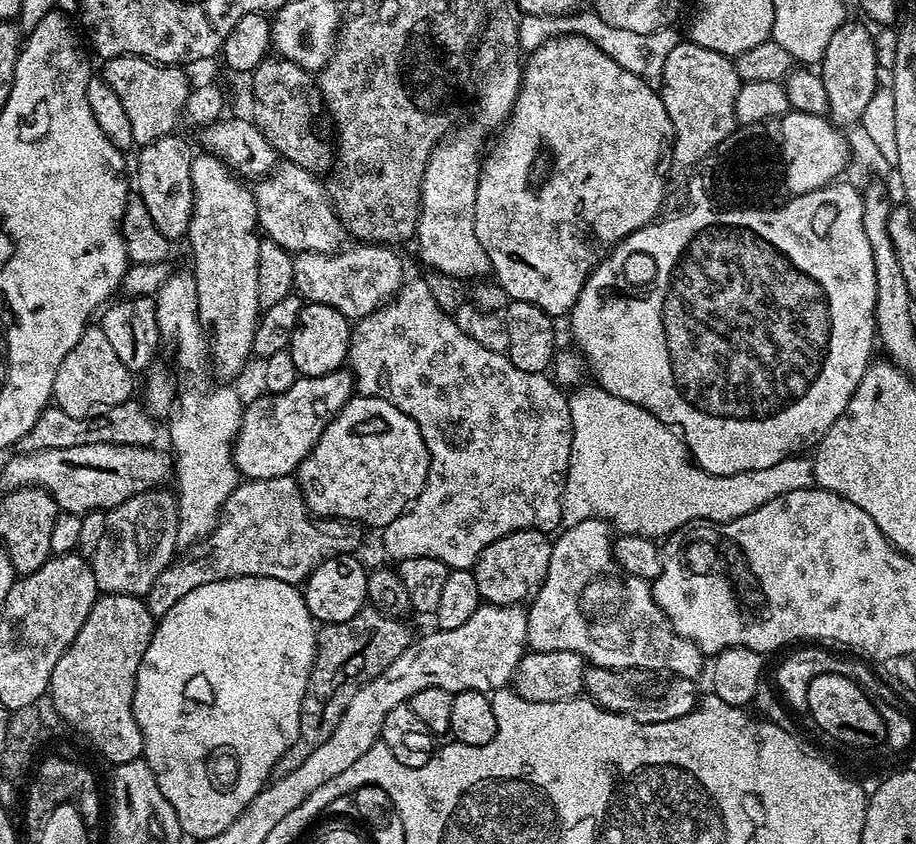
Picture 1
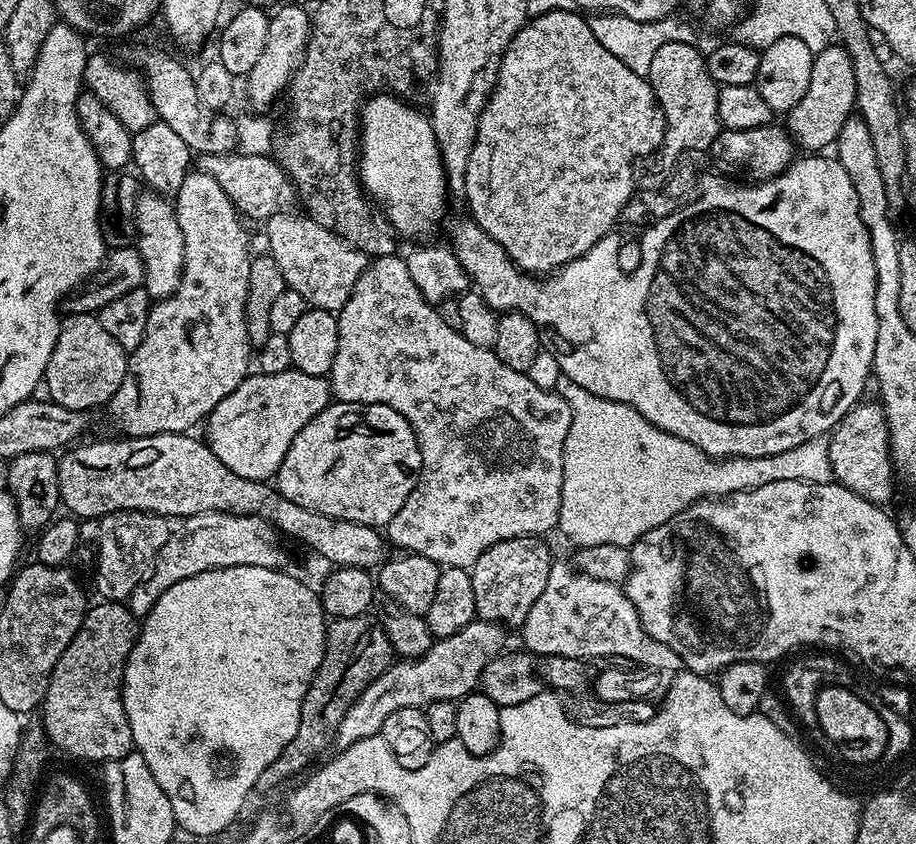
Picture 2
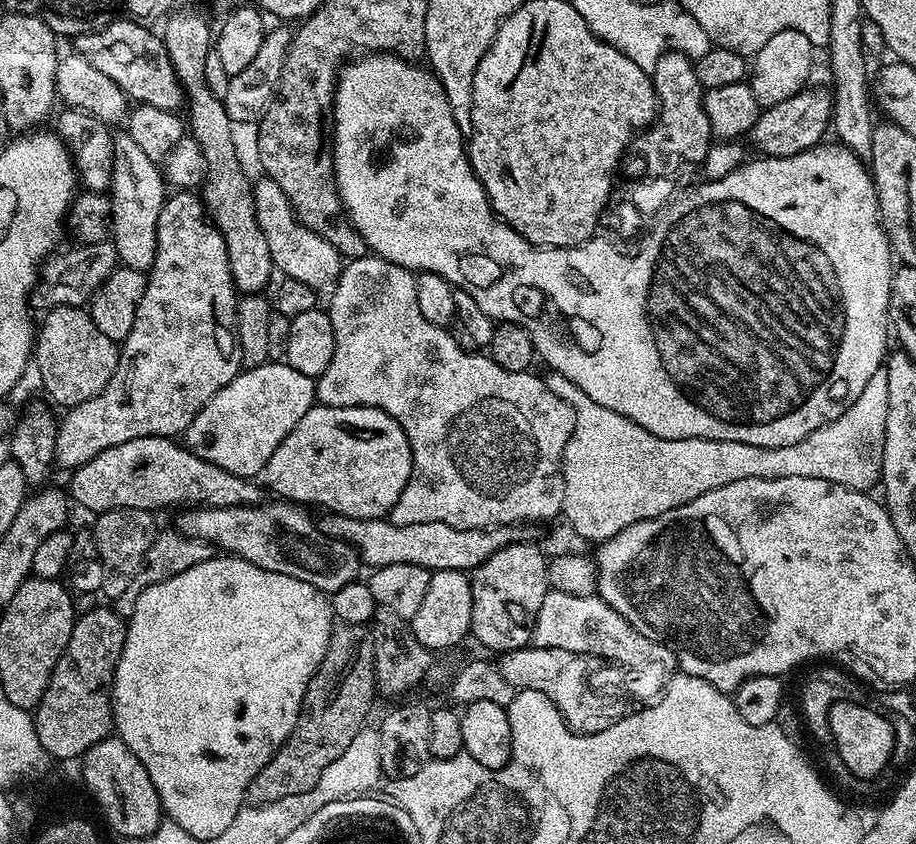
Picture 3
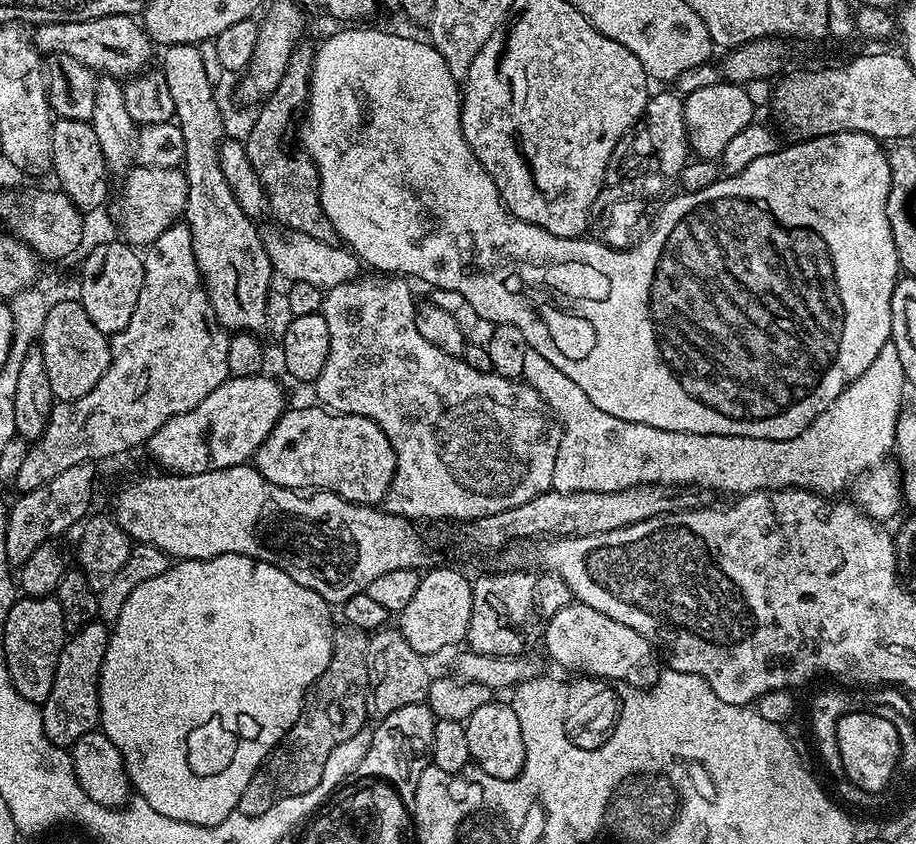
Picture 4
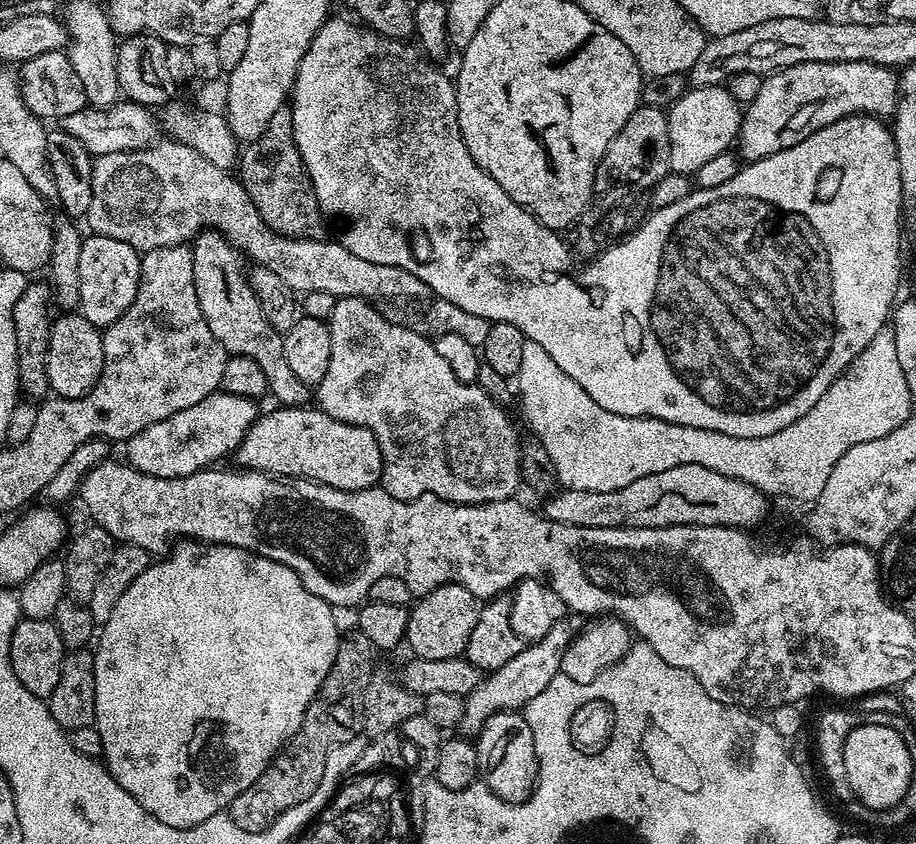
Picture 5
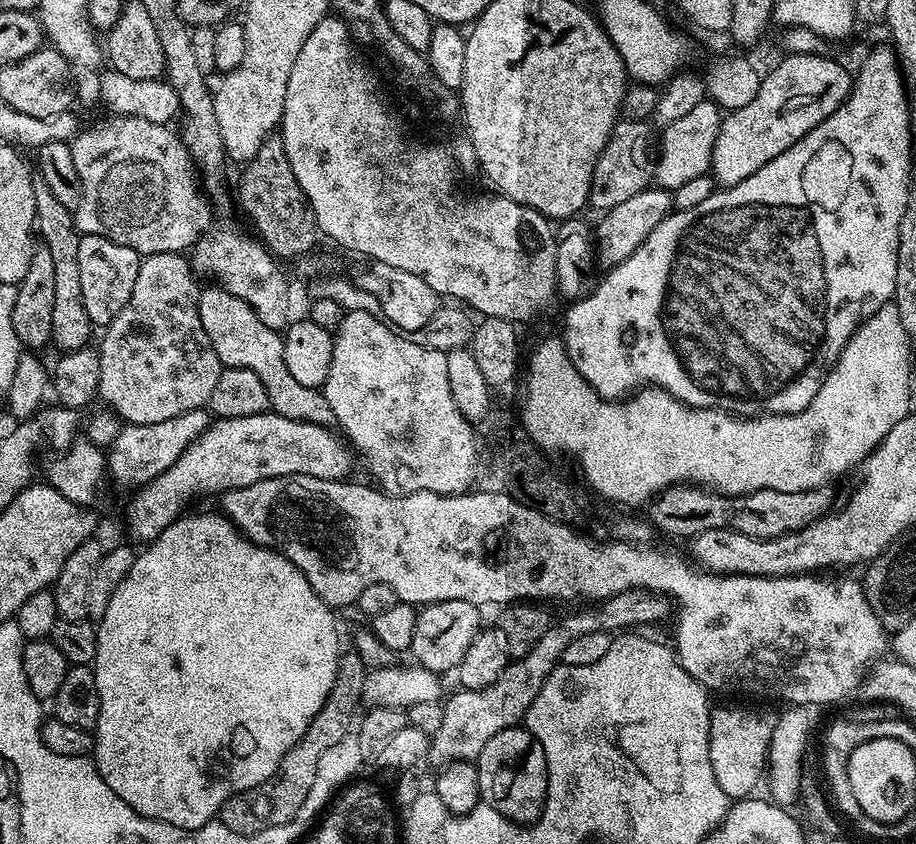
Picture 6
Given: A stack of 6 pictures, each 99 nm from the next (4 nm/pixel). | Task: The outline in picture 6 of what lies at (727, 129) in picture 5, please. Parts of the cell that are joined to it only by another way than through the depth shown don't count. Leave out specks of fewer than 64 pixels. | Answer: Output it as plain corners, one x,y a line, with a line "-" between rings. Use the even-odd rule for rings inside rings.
705,98
689,110
678,122
663,129
664,137
658,140
658,155
654,160
654,180
659,187
674,190
705,175
712,166
714,138
718,136
722,109
711,98

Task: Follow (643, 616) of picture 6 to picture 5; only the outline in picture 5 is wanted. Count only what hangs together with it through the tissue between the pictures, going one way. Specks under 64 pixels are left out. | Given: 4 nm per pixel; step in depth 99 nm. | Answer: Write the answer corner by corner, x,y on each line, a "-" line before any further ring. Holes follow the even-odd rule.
579,614
564,616
554,622
554,626
550,626
546,638
525,643
522,651
514,654
514,658
510,658
506,666
487,673
479,686
464,697
464,713
458,725
459,731
465,737
475,738
479,736
485,722
494,714
523,710
534,698
538,698
538,694
542,694
542,690
546,690
546,686
550,686
550,682
554,682
554,678
561,675
566,650
580,635
585,624
585,617

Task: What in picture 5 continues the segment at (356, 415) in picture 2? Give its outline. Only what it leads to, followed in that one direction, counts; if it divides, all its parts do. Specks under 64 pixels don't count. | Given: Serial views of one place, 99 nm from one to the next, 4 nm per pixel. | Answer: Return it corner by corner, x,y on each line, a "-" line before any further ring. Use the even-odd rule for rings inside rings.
276,406
273,412
257,415
250,426
246,438
236,447
234,460
239,467
253,472
264,472
277,478
303,478
316,484
325,484
338,490
357,492
374,488
380,484
380,475
384,469
382,452
370,430
330,418
330,414
320,411
316,406

